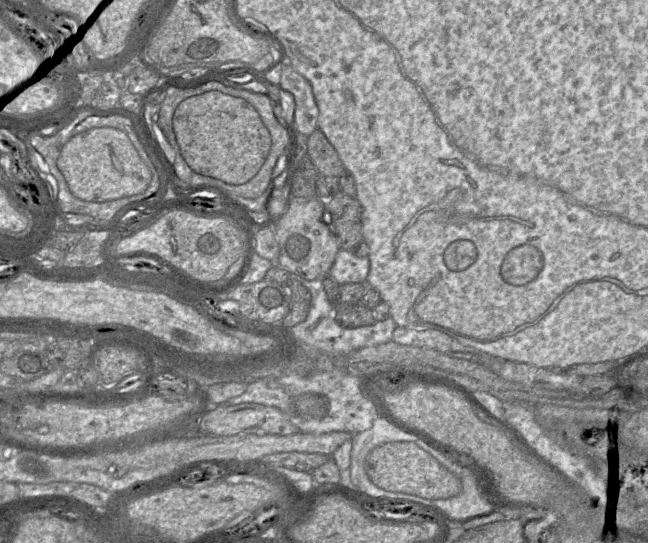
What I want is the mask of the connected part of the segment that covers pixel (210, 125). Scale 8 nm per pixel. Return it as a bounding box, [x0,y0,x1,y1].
[173,91,271,185]

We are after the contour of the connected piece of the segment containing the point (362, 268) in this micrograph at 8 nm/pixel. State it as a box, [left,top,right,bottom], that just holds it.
[328,249,369,285]

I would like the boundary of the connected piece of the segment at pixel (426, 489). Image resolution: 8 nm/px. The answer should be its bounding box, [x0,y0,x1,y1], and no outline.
[365,442,462,499]

